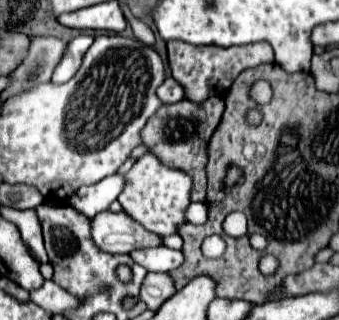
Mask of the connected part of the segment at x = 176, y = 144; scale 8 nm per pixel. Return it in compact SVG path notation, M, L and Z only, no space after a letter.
M211 95L209 99L201 103L193 101L179 101L173 105L163 105L145 125L143 129L143 143L151 149L151 153L159 155L163 163L169 167L179 167L183 171L191 171L195 179L195 191L191 195L191 201L205 201L207 199L207 151L209 151L209 139L215 131L215 127L221 121L221 97Z

